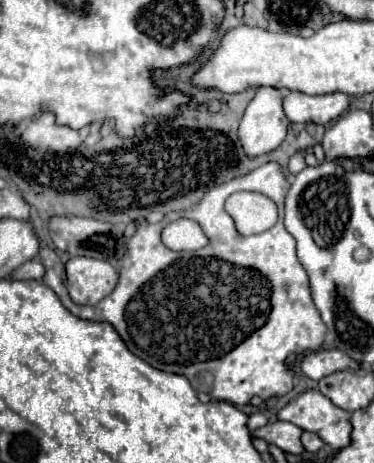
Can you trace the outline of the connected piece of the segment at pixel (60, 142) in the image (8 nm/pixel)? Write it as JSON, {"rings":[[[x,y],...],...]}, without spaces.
{"rings":[[[44,113],[38,119],[34,119],[20,135],[20,141],[28,147],[34,147],[38,151],[68,151],[82,145],[86,139],[90,127],[84,127],[80,131],[74,131],[70,127],[60,127],[54,123],[52,113]]]}

